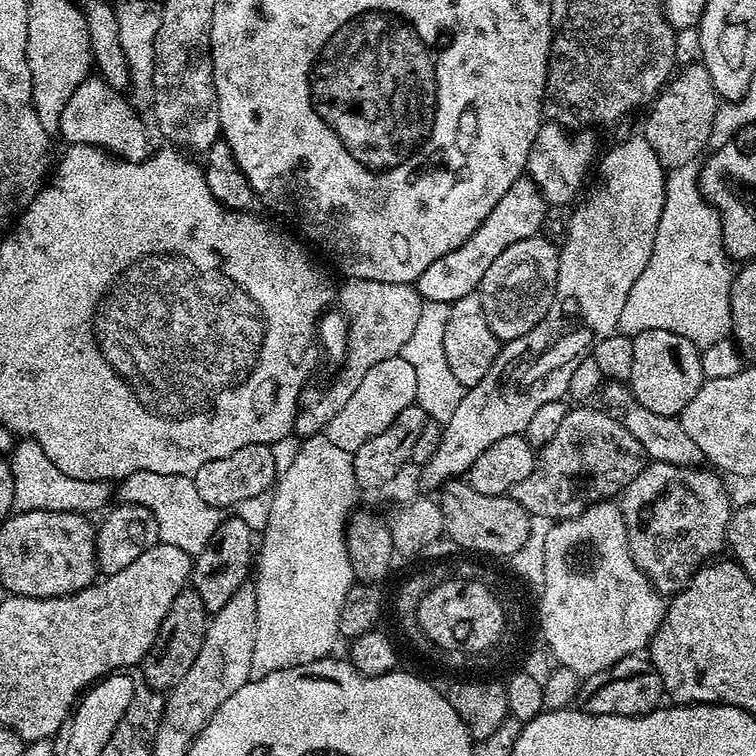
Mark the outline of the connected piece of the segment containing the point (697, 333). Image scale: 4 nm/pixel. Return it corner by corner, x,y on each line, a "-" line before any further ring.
690,163
688,165
682,165
681,168
671,169
666,176
662,218
658,222
658,234
654,238
654,250
650,254
650,262
646,262
646,270
636,279
634,290
630,290
630,298
626,302
626,310
622,310
619,331
625,336
634,337
646,330
670,330
671,332
682,334
686,338
690,338
697,346
707,346
725,339
734,328
732,322
732,281
734,279
734,268
731,268
731,266
733,267
730,263
730,257
725,251
724,227
720,221
720,213
709,204
703,192
700,191
697,165
695,163

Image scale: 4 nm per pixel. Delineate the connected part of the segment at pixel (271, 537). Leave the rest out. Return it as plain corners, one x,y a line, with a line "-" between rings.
327,435
307,437
290,470
279,473
271,489
268,526
263,533
264,546
258,550
260,578
254,582
256,613
258,614
258,642
254,642
252,675
259,678
278,670
309,664
333,655
332,647
340,636
340,611
346,594
354,583
352,563
348,557
346,529
357,507
358,485
352,465
352,453
334,446

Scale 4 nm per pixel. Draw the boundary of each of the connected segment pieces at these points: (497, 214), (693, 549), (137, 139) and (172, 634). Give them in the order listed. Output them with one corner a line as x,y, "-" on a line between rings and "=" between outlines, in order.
530,178
516,180
514,186
510,186
502,198
498,198
498,206
486,214
482,226
478,226
478,230
474,230
474,234
470,234
462,246
450,250
450,254
442,254
438,262
433,262
418,277
414,285
416,291
425,301
446,302
450,305
458,298
466,298
479,289
486,270
490,270
494,258
498,258
502,250
514,242
537,235
543,229
545,211
546,201
536,183
=
652,462
623,489
622,511
628,526
628,545
636,565
647,574
657,592
679,592
700,568
725,551
734,503
719,478
715,471
704,466
=
102,78
92,79
83,80
70,94
60,115
59,135
64,135
68,144
89,144
121,160
143,160
150,147
148,132
136,117
137,109
=
191,586
183,588
178,598
174,598
174,606
170,606
162,622
160,632
156,635
156,643
148,649
148,654
142,661
142,675
149,688
170,690
178,686
182,678
186,678
190,666
194,666
194,660
202,650
202,644
208,633
209,619
210,613
195,588

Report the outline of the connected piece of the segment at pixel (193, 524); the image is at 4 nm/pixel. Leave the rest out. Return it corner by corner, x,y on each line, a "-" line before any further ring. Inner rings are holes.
135,472
119,483
118,496
123,503
146,506
158,518
161,541
190,554
198,554
211,542
222,519
221,509
202,502
192,476

